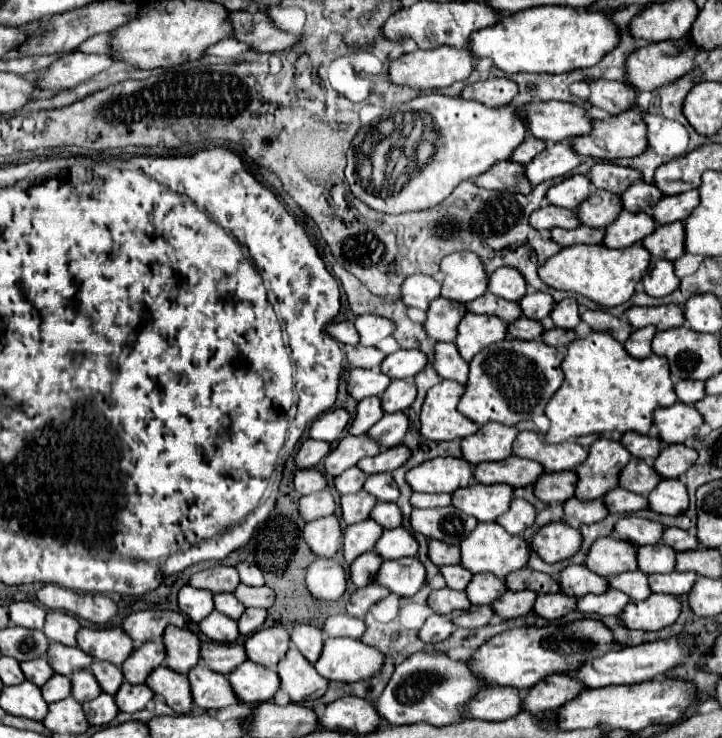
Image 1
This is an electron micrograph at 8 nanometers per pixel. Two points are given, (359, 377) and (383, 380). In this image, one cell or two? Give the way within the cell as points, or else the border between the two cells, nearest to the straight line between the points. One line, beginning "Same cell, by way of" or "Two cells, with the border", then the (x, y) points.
Same cell, by way of (366, 385)

